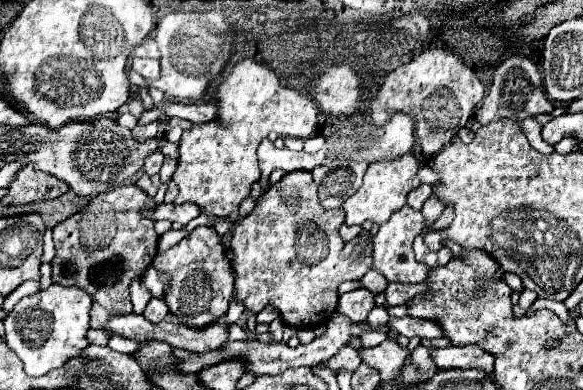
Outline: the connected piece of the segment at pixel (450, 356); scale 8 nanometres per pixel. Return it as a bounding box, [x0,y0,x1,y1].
[432,345,494,373]

